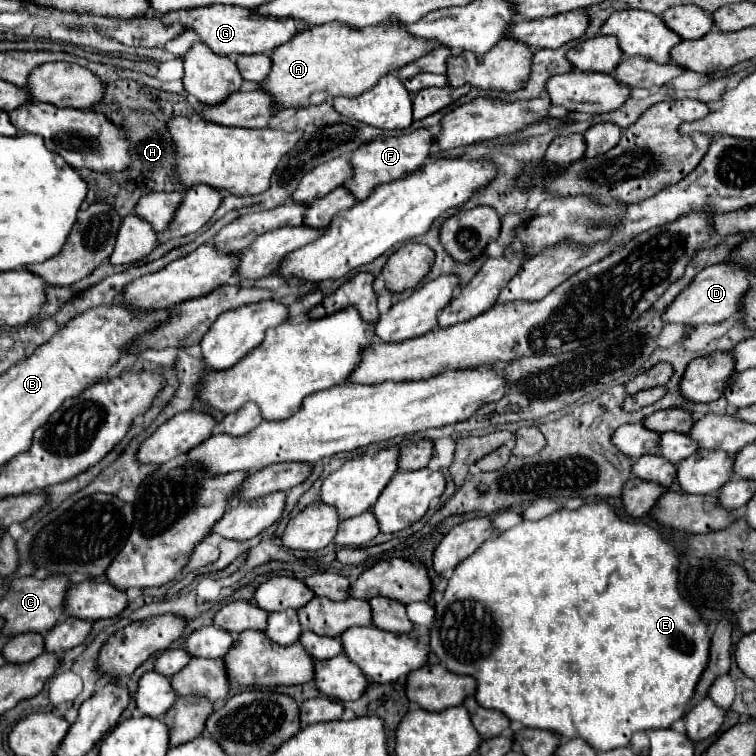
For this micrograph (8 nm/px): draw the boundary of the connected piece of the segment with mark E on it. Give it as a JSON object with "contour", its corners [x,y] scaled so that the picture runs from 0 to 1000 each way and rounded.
{"contour":[[[780,664],[765,675],[738,675],[712,690],[693,688],[690,693],[643,714],[622,738],[603,749],[603,757],[593,767],[587,791],[577,799],[577,823],[569,833],[569,857],[582,870],[582,878],[603,892],[619,892],[632,899],[630,926],[640,937],[661,939],[675,955],[688,955],[696,963],[730,966],[743,976],[772,976],[788,992],[812,992],[833,984],[833,976],[844,966],[886,963],[907,944],[907,934],[918,921],[921,905],[934,886],[939,865],[937,825],[926,810],[910,799],[897,778],[899,738],[894,725],[862,696],[852,690],[823,688],[812,669],[804,664]]]}

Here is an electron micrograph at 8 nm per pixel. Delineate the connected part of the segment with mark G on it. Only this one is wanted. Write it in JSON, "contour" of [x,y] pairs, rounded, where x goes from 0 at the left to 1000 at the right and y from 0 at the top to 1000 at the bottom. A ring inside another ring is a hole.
{"contour":[[[267,8],[262,13],[230,13],[222,19],[214,19],[212,26],[217,26],[220,34],[238,32],[243,40],[254,40],[265,48],[265,53],[288,74],[304,74],[304,71],[349,71],[370,58],[381,56],[392,42],[402,40],[405,32],[386,24],[354,24],[333,19],[328,11],[317,8]]]}

